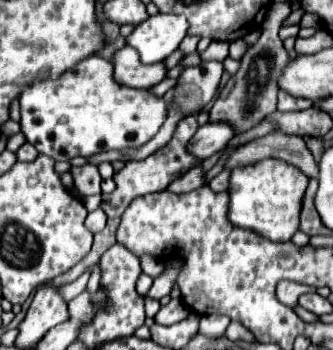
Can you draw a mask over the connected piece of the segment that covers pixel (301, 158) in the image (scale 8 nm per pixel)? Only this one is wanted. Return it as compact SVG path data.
M271 133L265 137L259 137L255 141L249 141L247 145L239 147L227 161L227 169L235 169L239 165L255 163L265 157L275 157L281 161L287 161L301 169L307 177L317 179L317 163L311 155L311 151L305 147L305 141L295 135L285 133Z

